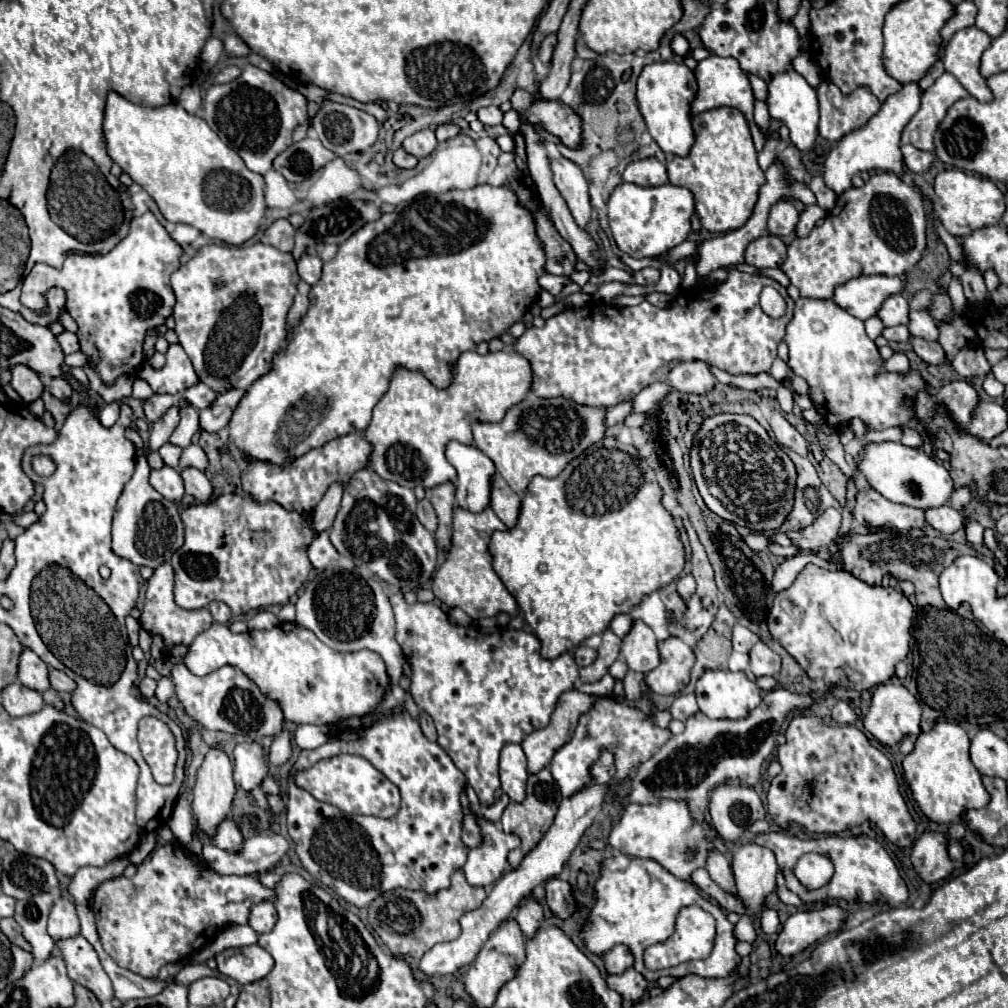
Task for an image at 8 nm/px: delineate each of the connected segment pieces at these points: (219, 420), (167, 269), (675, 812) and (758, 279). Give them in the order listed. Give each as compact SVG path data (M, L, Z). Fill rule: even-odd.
M228 390L226 394L220 394L212 406L200 412L200 430L214 434L226 428L244 394L246 390Z
M146 212L130 224L130 234L106 256L78 256L70 254L62 266L62 270L54 270L52 266L46 264L36 264L28 278L22 280L22 294L20 302L34 310L34 312L44 312L46 306L46 292L52 286L60 286L66 290L66 308L68 314L76 320L78 324L78 340L82 346L82 352L88 356L88 362L98 370L100 378L106 384L112 384L118 376L122 374L136 374L142 368L144 354L142 354L142 344L146 338L146 332L152 328L158 328L166 324L166 318L172 316L174 308L174 290L170 286L170 274L178 270L180 266L180 256L182 248L176 244L170 234L164 230L164 226L156 220L152 212Z
M662 800L658 806L628 804L620 822L612 828L610 846L618 852L636 858L650 858L660 862L668 872L680 880L690 880L690 874L706 866L706 854L710 850L708 824L698 824L690 818L686 802ZM692 850L692 856L690 856Z
M732 270L732 272L728 274L728 280L722 282L722 284L718 284L718 286L712 290L712 300L704 300L704 298L700 298L698 294L696 294L696 298L690 296L690 294L682 294L682 296L678 296L678 298L672 302L670 308L664 308L664 310L652 306L650 302L642 302L642 304L638 304L638 306L626 306L626 308L618 308L618 306L594 306L594 304L584 306L584 308L578 308L578 310L570 308L570 310L566 310L566 312L562 312L562 314L552 316L550 320L546 320L546 324L544 324L542 328L536 328L536 326L528 328L528 330L516 340L514 348L516 348L518 354L522 354L524 358L530 360L532 370L534 370L532 392L538 394L540 398L564 396L564 398L570 398L570 400L574 400L574 402L578 402L578 404L584 404L584 406L606 406L606 408L610 408L610 406L616 406L616 404L620 404L620 402L624 402L624 400L632 400L632 398L634 398L642 388L646 388L648 384L662 382L662 378L664 378L678 362L684 362L684 360L704 360L706 364L716 366L716 368L720 368L720 370L724 370L724 372L728 372L728 374L736 374L736 376L738 376L738 374L770 372L770 366L772 366L772 362L774 362L774 358L776 358L776 344L784 338L786 326L788 326L788 322L790 322L790 318L792 318L792 310L794 310L794 300L788 296L786 288L780 286L776 280L766 278L766 276L750 276L750 274ZM764 286L776 288L776 290L782 294L782 298L786 300L786 304L788 304L786 314L784 314L782 318L778 318L778 320L772 320L772 318L766 316L766 314L762 312L762 308L760 308L760 292L762 292Z

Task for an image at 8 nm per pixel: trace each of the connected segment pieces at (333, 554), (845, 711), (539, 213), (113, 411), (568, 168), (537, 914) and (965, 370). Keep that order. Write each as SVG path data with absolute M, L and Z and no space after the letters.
M320 532L318 538L308 548L308 560L310 560L310 564L316 570L324 570L328 564L332 564L338 558L340 558L340 554L334 550L334 546L330 546L328 532Z
M838 702L834 708L832 708L832 718L840 724L854 724L858 720L858 716L854 714L852 706L848 702Z
M520 176L512 184L512 190L534 216L538 238L542 240L546 250L546 272L558 274L558 276L570 276L576 284L584 286L590 280L590 274L586 270L582 272L574 270L578 258L574 258L574 250L570 250L570 244L564 238L558 238L558 230L554 230L554 224L550 222L550 216L546 214L546 208L542 206L542 202L534 200L532 190L522 184Z
M110 402L98 412L98 422L104 428L112 428L114 422L118 420L118 416L120 416L120 402Z
M566 158L552 160L552 172L554 172L554 184L560 190L562 198L566 200L576 224L580 228L586 228L592 206L590 206L590 194L588 194L588 180L584 178L582 170L574 166Z
M530 900L524 906L520 906L520 910L516 914L516 922L518 922L518 926L520 926L522 934L524 934L524 940L530 940L536 934L542 920L544 920L542 906L536 900Z
M966 346L962 348L954 360L952 360L952 368L964 376L964 378L974 378L974 376L980 376L984 378L988 372L990 372L990 364L982 352L980 346Z

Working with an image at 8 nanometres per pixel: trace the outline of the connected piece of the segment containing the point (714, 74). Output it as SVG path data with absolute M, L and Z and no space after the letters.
M712 54L710 58L698 62L698 68L694 70L694 76L696 76L696 82L698 82L698 94L692 102L692 114L700 114L704 110L712 110L712 108L718 108L718 106L734 106L738 108L746 120L752 124L752 138L754 138L754 144L756 144L756 150L760 152L762 146L766 144L766 136L758 130L758 126L754 126L754 120L752 120L752 112L754 112L754 94L752 94L752 86L750 86L750 80L746 76L746 72L740 68L738 60L736 58L722 58L722 56L716 56Z

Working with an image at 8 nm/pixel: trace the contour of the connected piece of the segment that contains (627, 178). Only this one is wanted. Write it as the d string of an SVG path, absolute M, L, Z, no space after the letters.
M656 158L630 162L622 178L624 182L632 182L636 186L662 186L668 182L666 168Z

